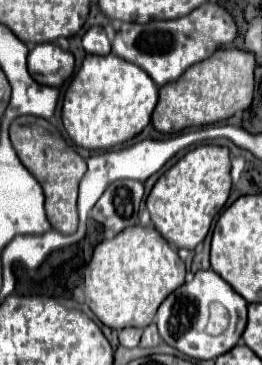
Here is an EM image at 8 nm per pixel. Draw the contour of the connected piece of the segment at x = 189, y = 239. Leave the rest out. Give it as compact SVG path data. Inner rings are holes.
M196 146L164 172L146 198L152 224L172 248L194 250L208 234L214 216L222 210L232 188L230 152L224 146Z

